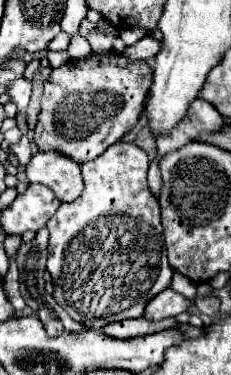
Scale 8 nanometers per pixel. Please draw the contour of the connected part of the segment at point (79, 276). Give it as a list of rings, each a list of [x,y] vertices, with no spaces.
[[[116,142],[96,160],[80,166],[84,176],[84,192],[74,202],[60,204],[58,212],[48,220],[48,272],[54,284],[62,286],[66,304],[76,308],[86,328],[102,328],[110,322],[140,318],[146,304],[172,282],[172,268],[166,258],[164,230],[160,224],[160,206],[146,184],[148,156],[130,142]]]

